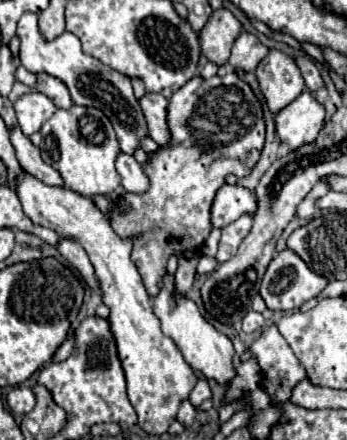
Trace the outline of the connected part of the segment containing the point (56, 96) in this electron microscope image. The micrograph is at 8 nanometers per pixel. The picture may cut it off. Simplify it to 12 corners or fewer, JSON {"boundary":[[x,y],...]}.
{"boundary":[[37,75],[37,91],[69,109],[73,105],[67,87],[59,79]]}

